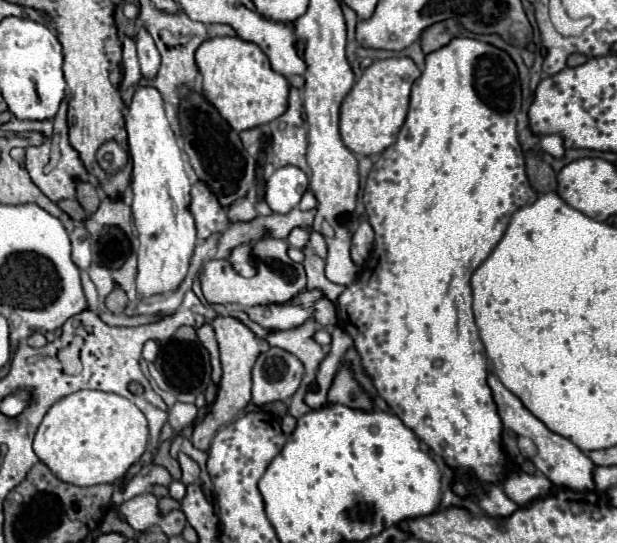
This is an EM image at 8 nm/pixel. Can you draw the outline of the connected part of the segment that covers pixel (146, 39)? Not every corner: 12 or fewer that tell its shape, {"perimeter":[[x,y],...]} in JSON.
{"perimeter":[[140,28],[136,36],[144,78],[154,78],[160,54],[150,34]]}

